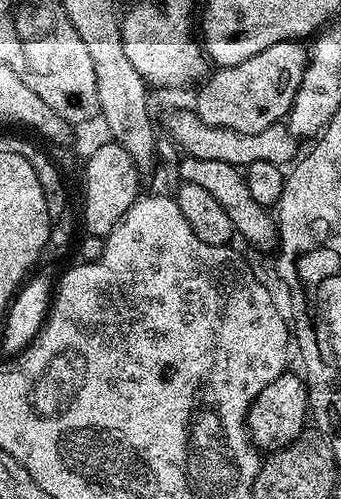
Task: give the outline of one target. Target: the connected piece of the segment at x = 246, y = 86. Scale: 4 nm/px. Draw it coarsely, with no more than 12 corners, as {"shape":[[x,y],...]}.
{"shape":[[263,48],[200,83],[195,112],[240,134],[278,125],[308,62]]}

